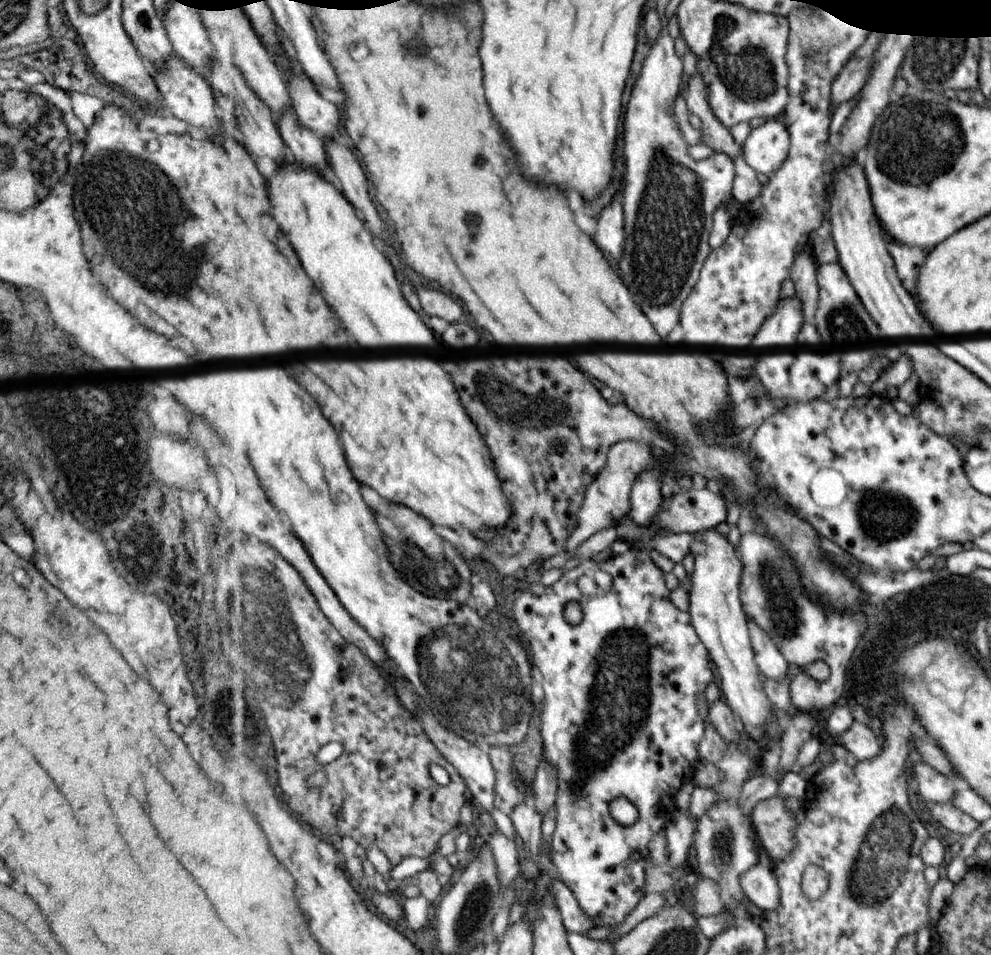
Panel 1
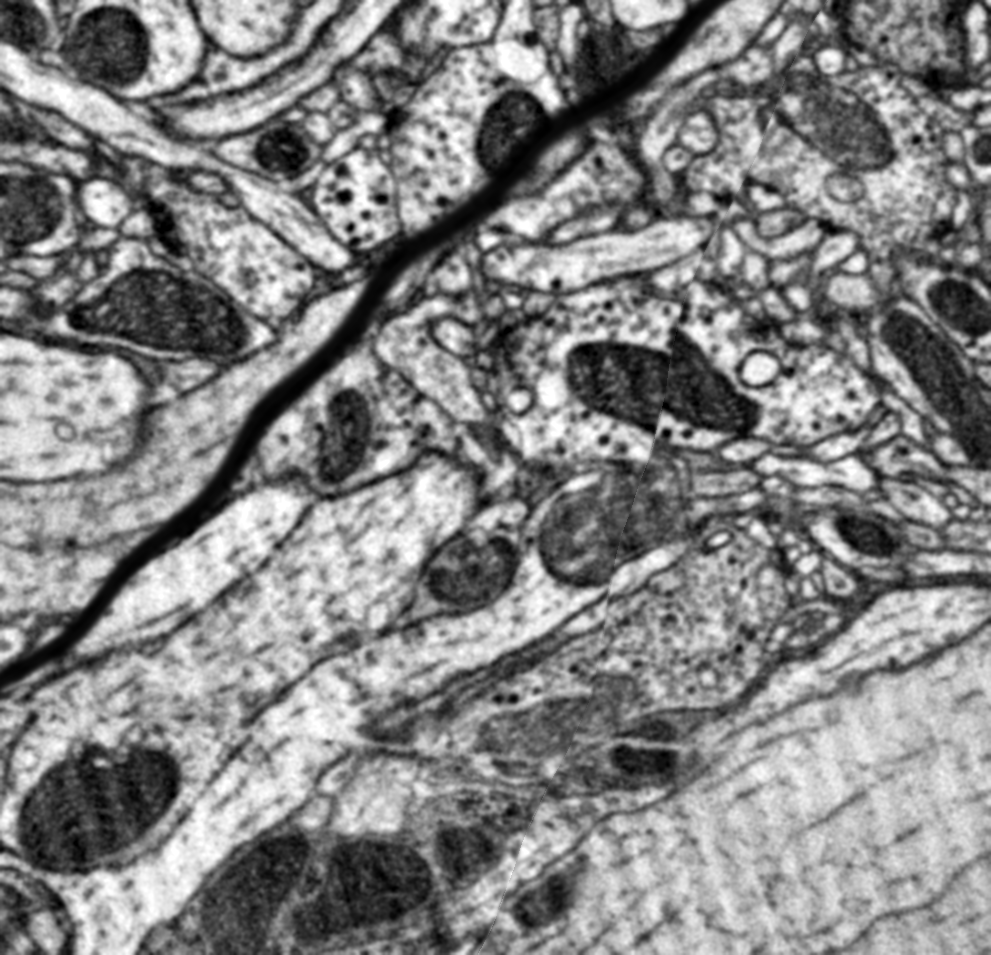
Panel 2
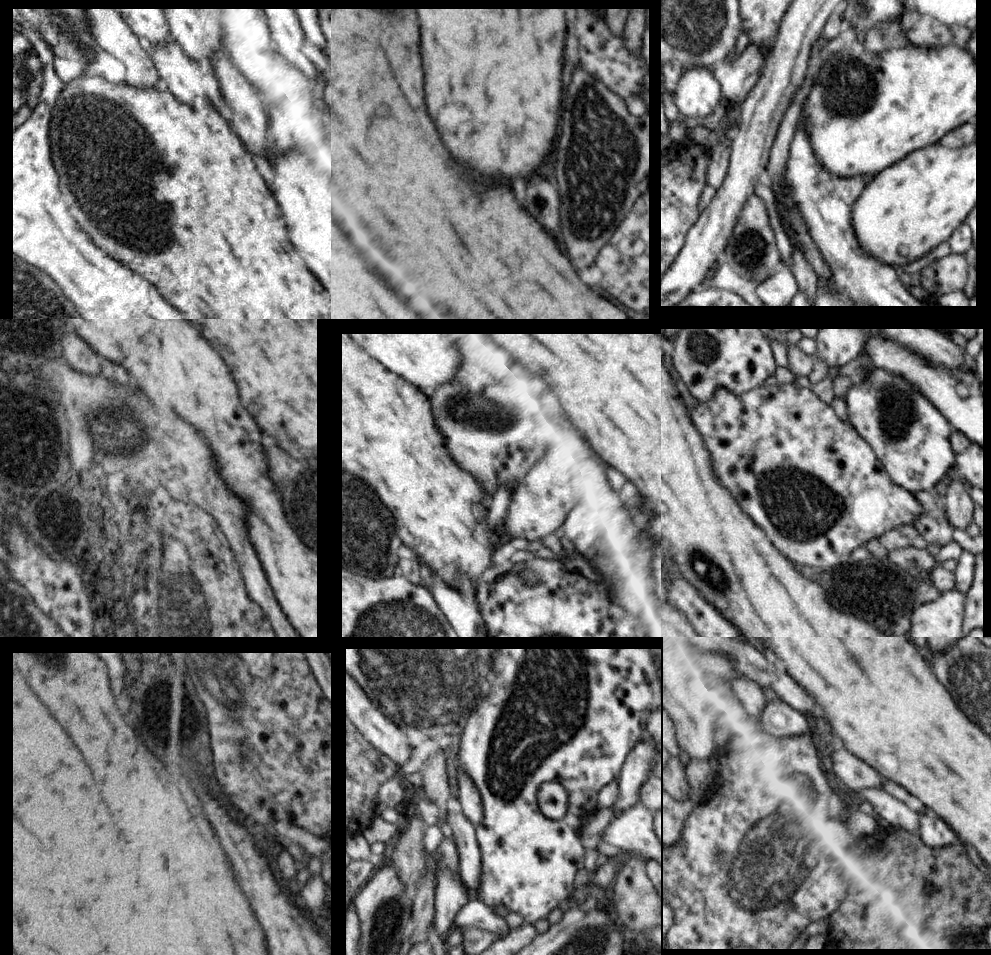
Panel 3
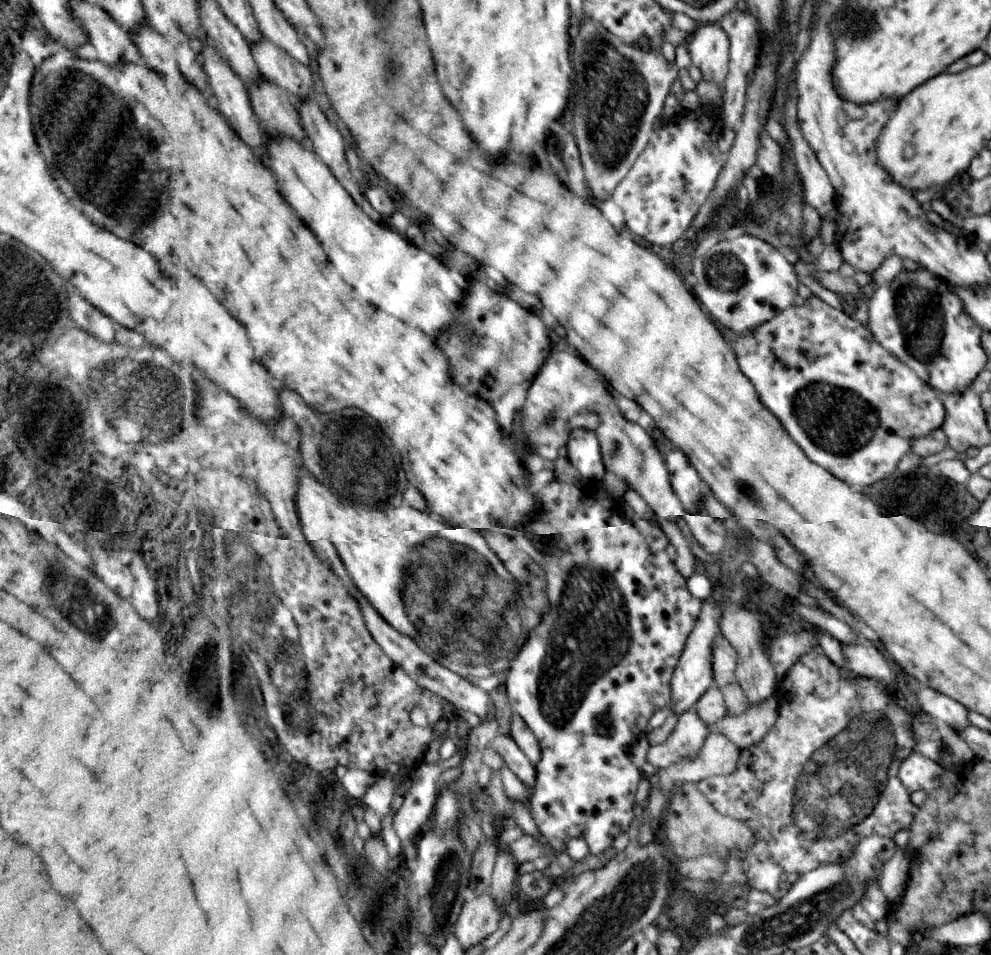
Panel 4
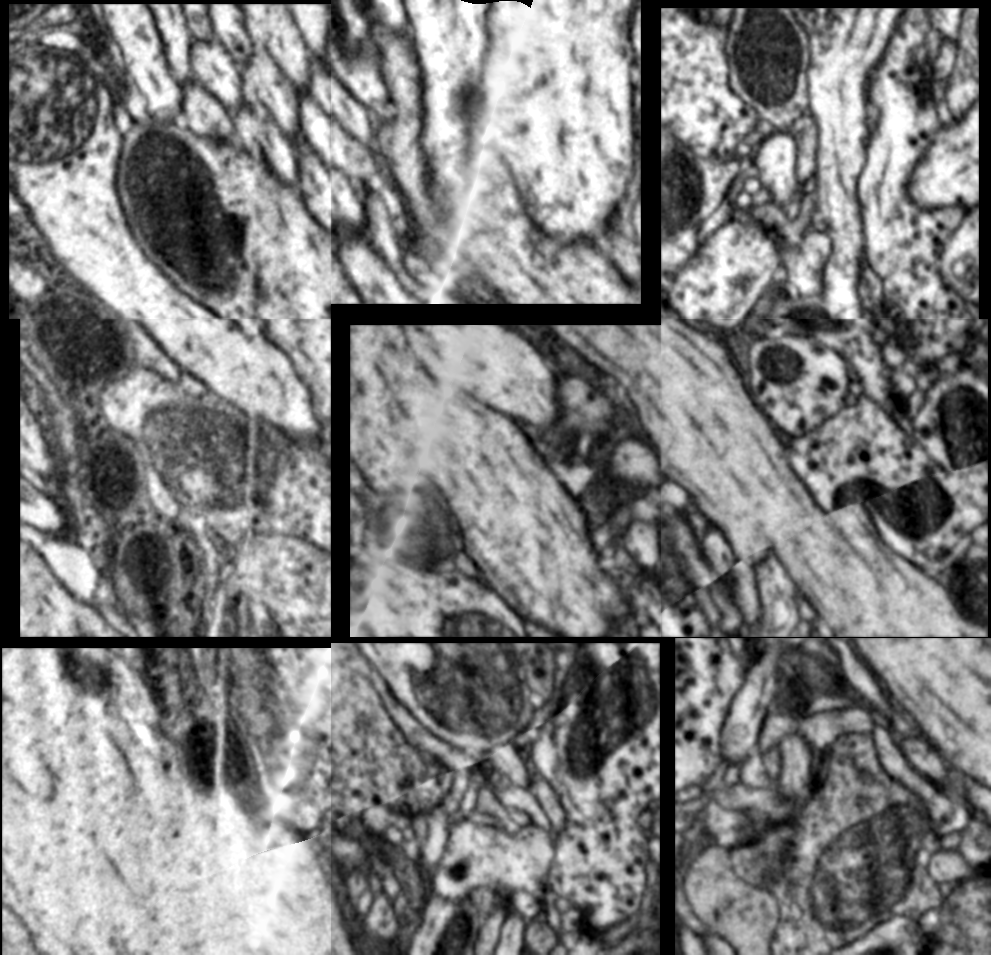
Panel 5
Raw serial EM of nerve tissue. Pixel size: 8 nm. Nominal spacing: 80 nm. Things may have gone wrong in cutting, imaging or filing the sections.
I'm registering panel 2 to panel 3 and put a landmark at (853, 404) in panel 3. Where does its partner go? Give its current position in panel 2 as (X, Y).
(408, 70)

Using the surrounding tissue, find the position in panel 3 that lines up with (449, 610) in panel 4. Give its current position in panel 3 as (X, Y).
(406, 672)

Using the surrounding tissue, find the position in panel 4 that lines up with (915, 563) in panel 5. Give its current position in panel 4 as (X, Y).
(845, 478)

